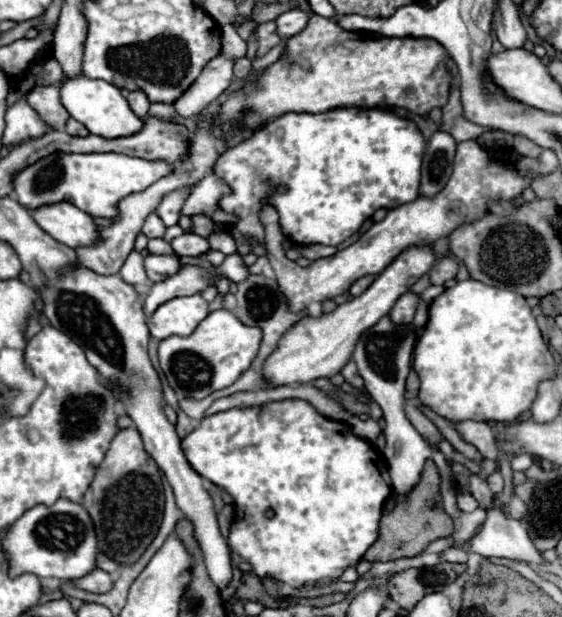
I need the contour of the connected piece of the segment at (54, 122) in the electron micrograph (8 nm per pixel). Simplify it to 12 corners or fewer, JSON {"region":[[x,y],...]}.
{"region":[[38,86],[26,100],[50,124],[64,130],[70,116],[58,100],[60,86]]}

